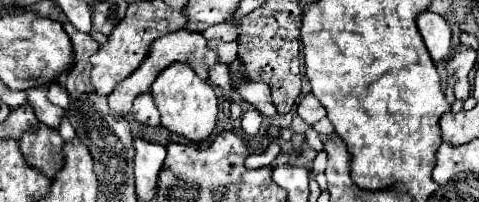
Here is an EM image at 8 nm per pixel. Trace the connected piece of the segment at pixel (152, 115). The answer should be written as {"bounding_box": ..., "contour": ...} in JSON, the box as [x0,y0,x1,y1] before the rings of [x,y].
{"bounding_box":[132,93,160,127],"contour":[[[150,93],[138,95],[134,99],[132,113],[134,113],[134,119],[140,121],[140,123],[146,123],[146,125],[152,125],[152,127],[160,123],[160,113],[158,113],[158,107],[156,107],[156,103],[154,103]]]}

